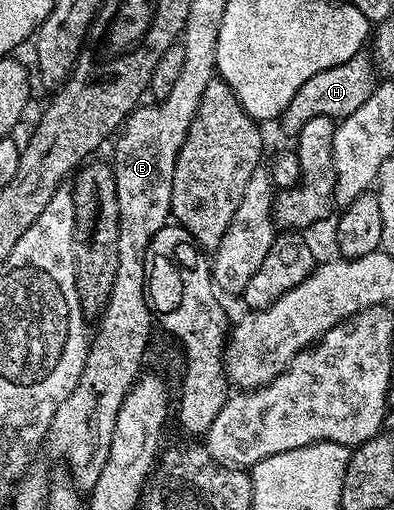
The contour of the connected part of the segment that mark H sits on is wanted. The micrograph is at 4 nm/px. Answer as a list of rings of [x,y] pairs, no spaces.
[[[367,50],[354,53],[350,61],[342,61],[342,65],[334,65],[330,69],[322,69],[322,73],[314,73],[298,93],[294,93],[290,105],[281,113],[278,126],[288,134],[288,137],[295,137],[313,117],[330,117],[334,120],[345,119],[354,113],[366,102],[366,97],[372,95],[372,91],[378,82],[376,64],[372,62],[372,56]]]

